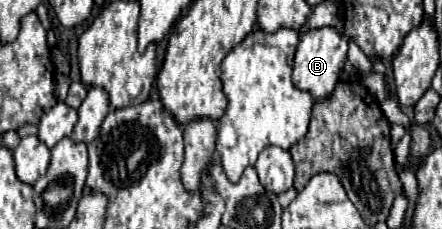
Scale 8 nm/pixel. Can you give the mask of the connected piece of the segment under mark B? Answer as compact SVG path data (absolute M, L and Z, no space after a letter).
M332 27L306 31L300 37L300 43L298 43L298 49L296 49L294 73L292 73L294 87L308 91L314 97L314 101L328 99L332 95L334 87L336 87L338 73L342 71L342 65L346 61L346 51L348 51L348 43L342 39L340 31L336 31Z

